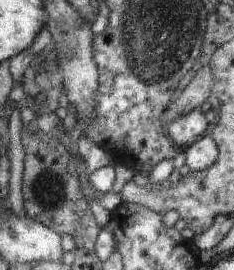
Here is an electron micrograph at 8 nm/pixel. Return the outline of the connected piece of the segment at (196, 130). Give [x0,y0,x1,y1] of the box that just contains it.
[169,109,209,149]

